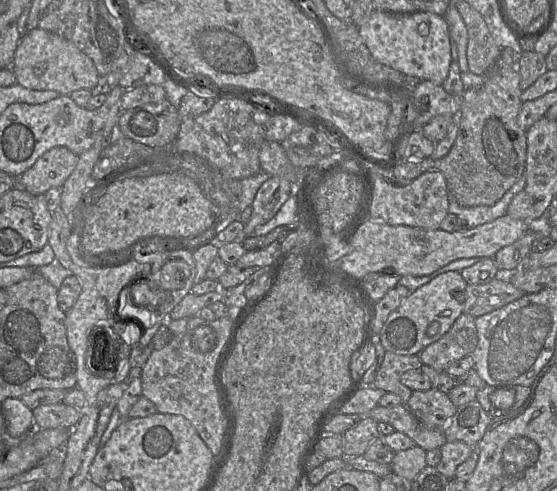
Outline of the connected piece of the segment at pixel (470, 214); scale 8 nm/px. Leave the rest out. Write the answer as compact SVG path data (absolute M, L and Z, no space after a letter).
M525 171L517 182L491 206L462 207L449 194L448 212L461 219L460 230L475 227L477 225L492 221L507 213L507 208L513 197L521 192L526 184Z

